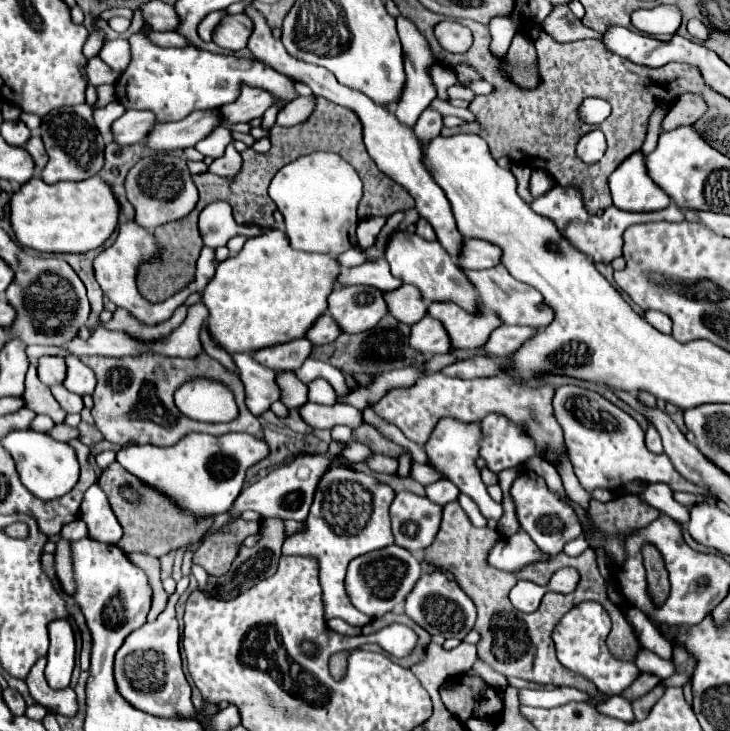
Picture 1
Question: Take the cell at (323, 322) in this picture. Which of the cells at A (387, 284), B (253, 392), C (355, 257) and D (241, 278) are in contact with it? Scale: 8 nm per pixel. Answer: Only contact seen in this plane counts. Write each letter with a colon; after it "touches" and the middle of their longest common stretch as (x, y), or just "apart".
A: apart
B: apart
C: apart
D: touches (313, 323)

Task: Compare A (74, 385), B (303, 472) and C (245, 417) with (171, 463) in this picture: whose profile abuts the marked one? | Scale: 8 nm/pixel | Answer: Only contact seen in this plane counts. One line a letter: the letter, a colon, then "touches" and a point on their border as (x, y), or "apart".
A: apart
B: touches (237, 497)
C: touches (194, 432)

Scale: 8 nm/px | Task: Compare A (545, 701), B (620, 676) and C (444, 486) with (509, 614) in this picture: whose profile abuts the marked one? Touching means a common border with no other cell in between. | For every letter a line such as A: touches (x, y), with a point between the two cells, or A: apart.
A: touches (575, 689)
B: touches (555, 647)
C: touches (449, 502)

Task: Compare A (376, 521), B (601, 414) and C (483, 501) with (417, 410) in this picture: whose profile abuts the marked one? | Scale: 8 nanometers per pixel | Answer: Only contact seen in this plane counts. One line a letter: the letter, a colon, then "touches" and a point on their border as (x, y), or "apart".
A: apart
B: touches (557, 421)
C: touches (452, 418)

